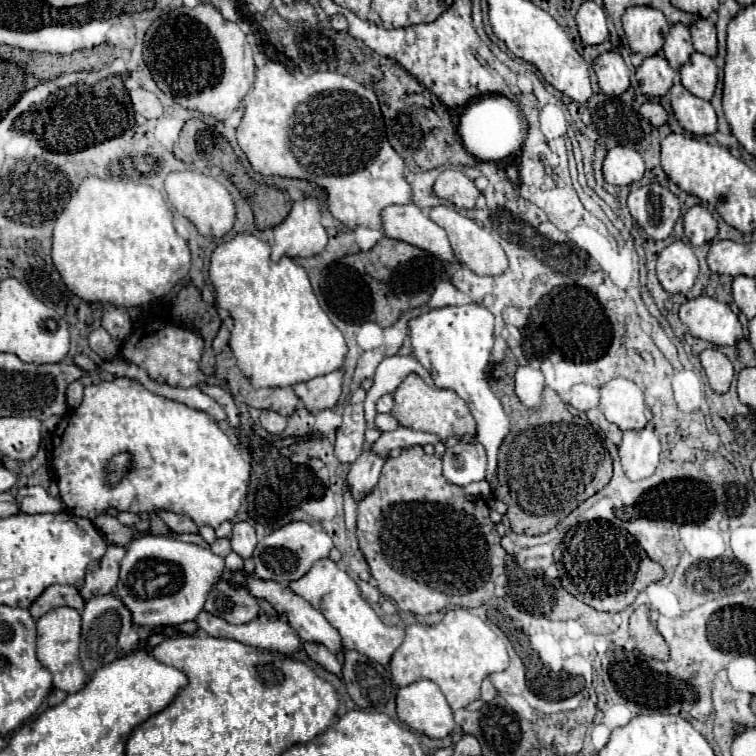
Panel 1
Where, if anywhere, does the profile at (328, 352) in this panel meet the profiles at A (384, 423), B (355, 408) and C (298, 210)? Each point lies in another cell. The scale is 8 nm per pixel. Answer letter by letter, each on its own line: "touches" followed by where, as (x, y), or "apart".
A: apart
B: apart
C: touches (280, 257)

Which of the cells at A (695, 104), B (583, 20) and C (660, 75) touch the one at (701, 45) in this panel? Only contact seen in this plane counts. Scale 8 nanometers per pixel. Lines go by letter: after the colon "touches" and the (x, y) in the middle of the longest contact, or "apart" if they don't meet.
A: apart
B: apart
C: apart

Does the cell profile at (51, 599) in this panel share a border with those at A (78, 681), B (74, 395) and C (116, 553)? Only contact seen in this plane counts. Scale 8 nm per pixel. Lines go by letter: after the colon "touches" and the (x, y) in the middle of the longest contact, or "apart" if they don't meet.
A: touches (59, 607)
B: apart
C: touches (81, 595)

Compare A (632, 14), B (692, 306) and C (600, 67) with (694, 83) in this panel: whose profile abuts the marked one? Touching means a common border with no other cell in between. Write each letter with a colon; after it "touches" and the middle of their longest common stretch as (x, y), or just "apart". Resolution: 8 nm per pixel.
A: apart
B: apart
C: apart

